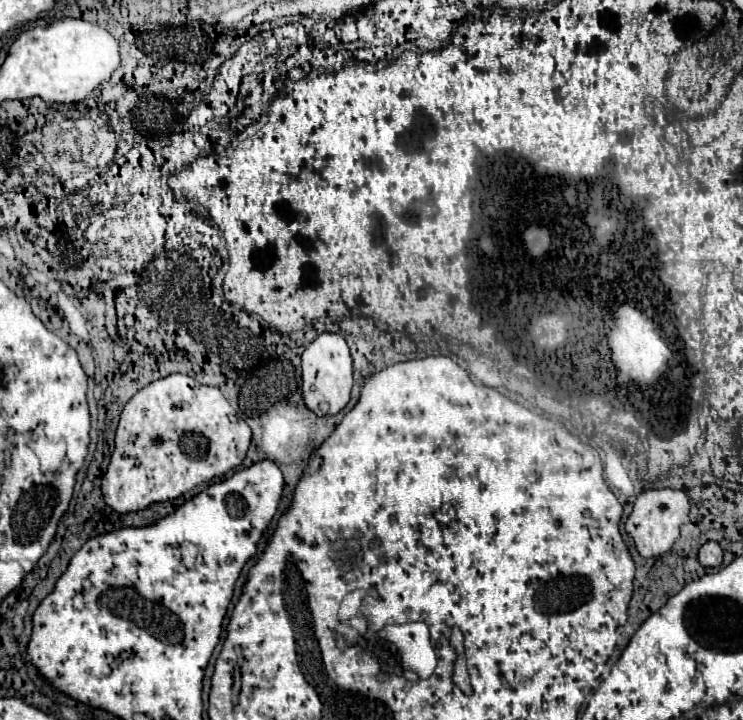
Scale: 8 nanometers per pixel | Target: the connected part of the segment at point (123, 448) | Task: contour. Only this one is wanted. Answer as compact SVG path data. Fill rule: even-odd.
M171 374L167 378L155 380L139 390L121 412L115 436L115 450L101 486L105 502L113 510L127 514L143 510L155 502L173 500L189 492L197 484L209 482L239 466L247 454L249 442L251 428L237 416L237 412L225 400L219 388L201 384L187 374Z

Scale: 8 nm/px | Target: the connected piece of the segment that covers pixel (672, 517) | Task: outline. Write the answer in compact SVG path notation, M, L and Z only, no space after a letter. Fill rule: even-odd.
M659 488L659 490L647 490L639 494L639 498L633 504L633 512L625 524L639 554L643 558L655 558L669 552L673 542L679 538L681 526L689 522L689 510L691 510L691 498L687 496L685 490Z

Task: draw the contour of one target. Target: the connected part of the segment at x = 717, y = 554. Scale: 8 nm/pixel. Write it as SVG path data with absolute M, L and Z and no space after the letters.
M705 542L699 548L699 562L707 568L717 568L723 562L723 550L717 542Z

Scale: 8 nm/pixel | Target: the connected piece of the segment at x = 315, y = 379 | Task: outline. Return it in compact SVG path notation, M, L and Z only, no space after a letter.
M323 332L319 334L303 352L303 400L309 410L317 416L337 414L349 402L353 388L353 364L349 356L349 346L341 334Z

